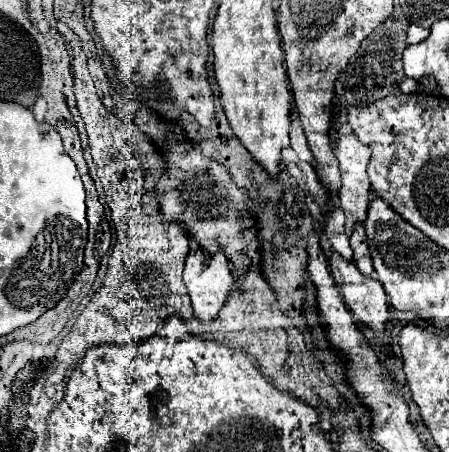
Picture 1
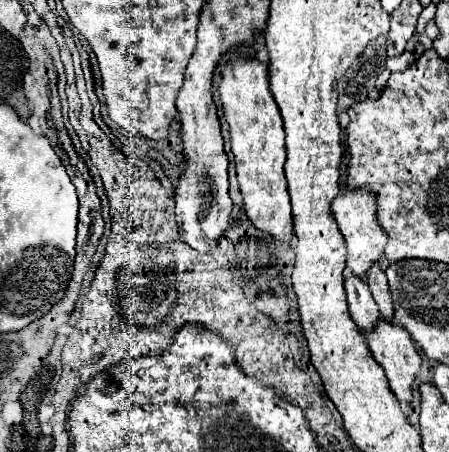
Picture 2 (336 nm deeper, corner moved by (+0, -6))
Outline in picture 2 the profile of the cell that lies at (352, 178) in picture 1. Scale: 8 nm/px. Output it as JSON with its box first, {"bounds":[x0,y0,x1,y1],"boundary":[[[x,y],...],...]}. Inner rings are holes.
{"bounds":[332,188,386,276],"boundary":[[[342,188],[332,202],[332,214],[334,214],[338,228],[348,246],[346,266],[356,276],[364,276],[366,270],[380,258],[380,254],[384,252],[384,246],[386,246],[384,228],[380,226],[380,222],[376,222],[376,194],[368,194],[366,190]]]}

